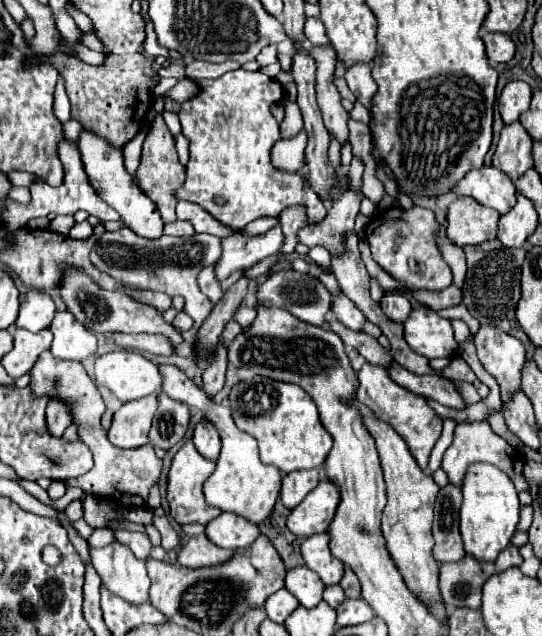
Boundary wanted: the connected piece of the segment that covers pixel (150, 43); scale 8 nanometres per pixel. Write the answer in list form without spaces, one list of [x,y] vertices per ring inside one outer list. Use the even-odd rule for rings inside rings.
[[[149,22],[145,25],[145,41],[143,42],[143,52],[149,59],[154,59],[157,56],[164,56],[170,63],[177,63],[179,65],[185,66],[186,63],[183,58],[181,59],[171,59],[169,57],[169,53],[167,52],[167,49],[164,47],[161,47],[157,43],[157,36],[154,31],[154,26],[152,22]]]

